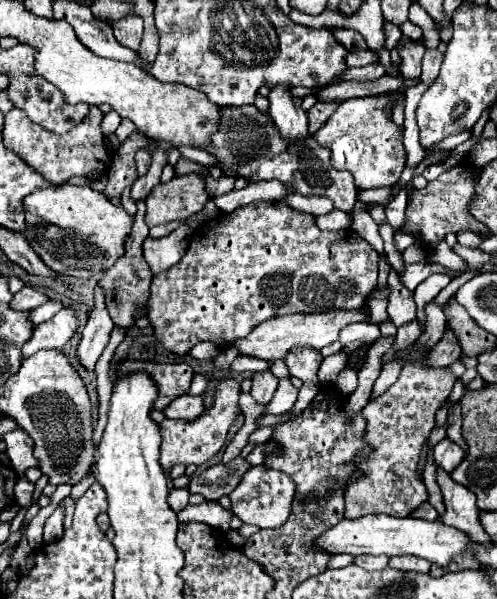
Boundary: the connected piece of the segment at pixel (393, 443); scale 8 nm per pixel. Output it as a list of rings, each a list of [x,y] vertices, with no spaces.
[[[415,344],[399,350],[395,362],[401,364],[397,382],[387,388],[381,396],[369,400],[363,408],[367,418],[365,442],[371,444],[371,454],[367,460],[359,460],[359,478],[345,490],[345,518],[355,520],[367,514],[389,514],[389,516],[409,516],[423,500],[427,500],[427,490],[423,480],[417,478],[417,462],[421,444],[429,438],[433,430],[433,418],[439,406],[449,398],[455,376],[445,368],[427,366],[429,350],[421,352],[419,358],[411,358]]]

